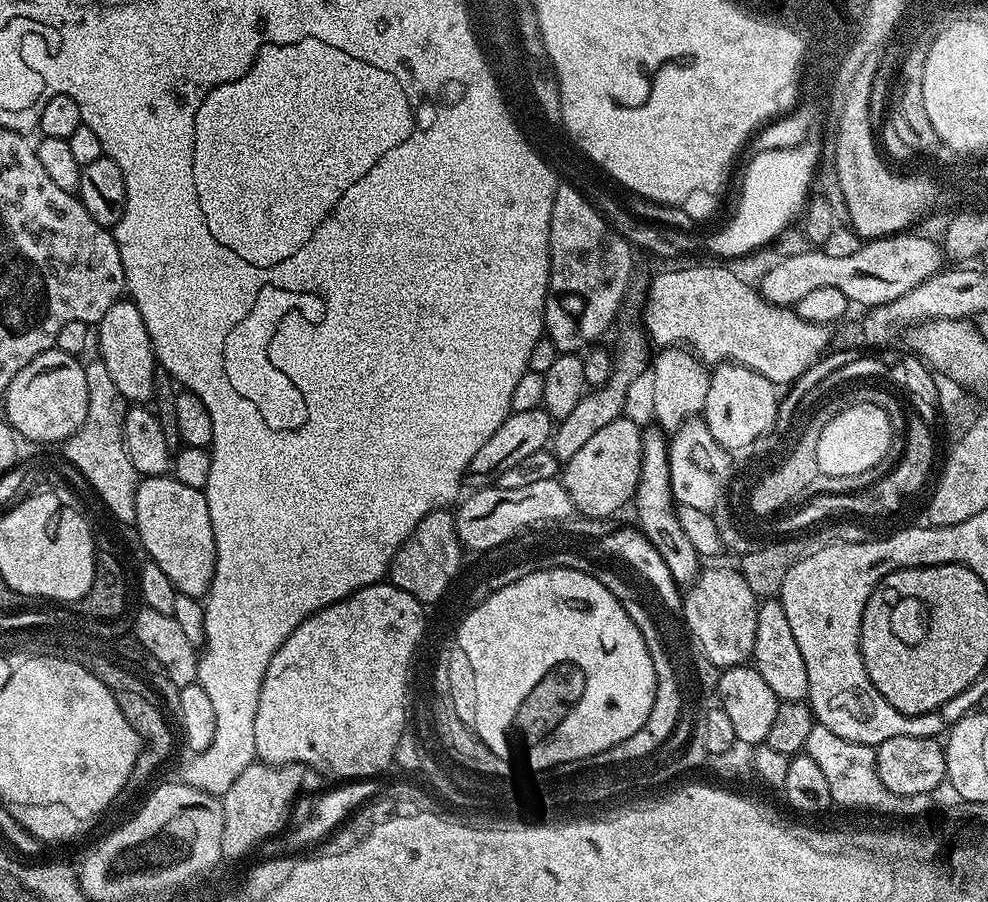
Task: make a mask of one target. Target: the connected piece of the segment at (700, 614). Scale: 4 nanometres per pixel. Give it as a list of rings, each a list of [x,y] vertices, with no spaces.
[[[705,567],[683,593],[683,613],[684,622],[702,642],[706,658],[716,669],[733,668],[751,661],[754,634],[758,631],[758,598],[735,567]]]

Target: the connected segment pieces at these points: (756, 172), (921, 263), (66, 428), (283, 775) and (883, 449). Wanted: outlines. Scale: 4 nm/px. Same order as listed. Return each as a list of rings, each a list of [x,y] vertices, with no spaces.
[[[806,141],[786,149],[772,149],[757,152],[751,157],[748,169],[744,172],[744,185],[740,188],[740,201],[732,221],[721,232],[709,235],[710,248],[716,248],[713,257],[731,258],[742,256],[758,248],[771,245],[780,233],[789,227],[792,219],[799,217],[805,210],[806,201],[814,184],[820,157],[816,148]]]
[[[915,232],[900,233],[898,235],[884,236],[882,239],[865,241],[854,254],[849,257],[831,257],[820,248],[808,248],[808,251],[797,251],[796,254],[781,257],[780,262],[770,270],[758,285],[758,291],[765,300],[771,304],[783,304],[794,306],[806,294],[811,294],[813,290],[818,290],[821,286],[834,286],[846,294],[846,298],[853,305],[861,304],[861,309],[867,310],[877,308],[886,302],[894,302],[894,298],[902,298],[902,294],[910,294],[914,286],[918,286],[922,281],[930,279],[935,273],[941,271],[946,262],[946,255],[943,247]]]
[[[56,347],[38,354],[18,374],[14,374],[14,382],[10,382],[7,392],[3,393],[4,412],[12,431],[17,437],[33,440],[36,444],[56,444],[68,440],[82,426],[86,418],[86,406],[88,405],[88,395],[86,394],[86,374],[84,364],[77,357],[66,354]]]
[[[254,762],[234,778],[230,790],[222,797],[224,805],[224,829],[222,830],[222,850],[227,859],[240,860],[255,844],[272,836],[289,819],[297,799],[296,791],[310,776],[305,764],[265,764]]]
[[[874,405],[850,406],[826,422],[818,438],[818,473],[824,476],[849,478],[870,470],[882,461],[892,447],[892,428],[886,410]]]

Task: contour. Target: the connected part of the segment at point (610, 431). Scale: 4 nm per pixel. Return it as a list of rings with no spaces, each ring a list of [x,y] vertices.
[[[627,415],[619,416],[593,434],[574,454],[574,458],[563,461],[562,483],[570,502],[577,513],[592,520],[604,520],[615,512],[633,503],[640,477],[640,455],[642,454],[641,425],[628,420]]]

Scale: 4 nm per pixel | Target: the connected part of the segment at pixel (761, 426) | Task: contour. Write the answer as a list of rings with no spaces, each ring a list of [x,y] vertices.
[[[731,362],[715,365],[710,373],[702,419],[710,434],[714,434],[714,438],[723,448],[729,452],[741,451],[772,428],[778,409],[777,385],[771,384],[754,370]]]

